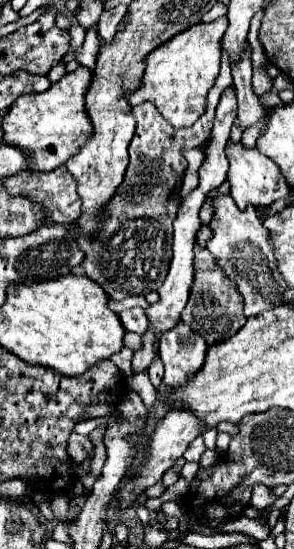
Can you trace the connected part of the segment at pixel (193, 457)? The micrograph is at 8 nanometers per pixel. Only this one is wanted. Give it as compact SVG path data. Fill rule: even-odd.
M197 437L197 439L193 439L193 443L187 447L187 451L185 451L185 459L187 461L199 461L199 457L201 457L201 453L205 451L205 443L203 443L203 437Z

